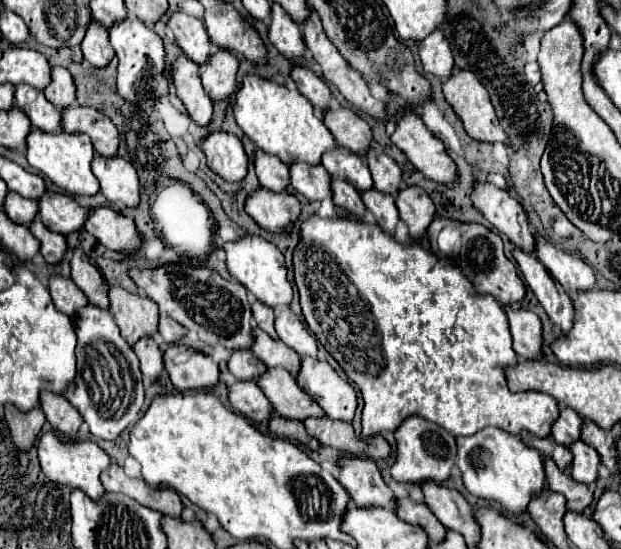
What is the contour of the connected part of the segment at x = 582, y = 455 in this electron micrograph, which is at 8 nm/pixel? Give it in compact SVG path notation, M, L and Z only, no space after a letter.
M581 440L571 446L571 452L573 452L573 466L571 466L573 480L593 488L597 480L597 468L601 464L601 456Z

